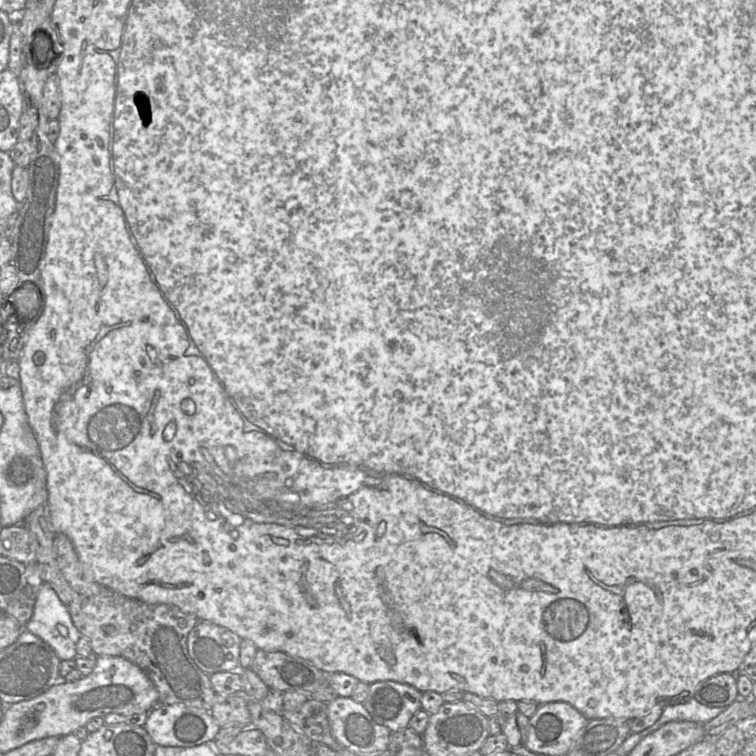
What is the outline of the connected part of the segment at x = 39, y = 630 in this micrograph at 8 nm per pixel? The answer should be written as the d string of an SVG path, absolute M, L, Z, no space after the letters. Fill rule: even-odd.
M42 583L33 615L23 629L46 642L61 661L77 657L76 644L82 635L73 624L67 606L49 584Z

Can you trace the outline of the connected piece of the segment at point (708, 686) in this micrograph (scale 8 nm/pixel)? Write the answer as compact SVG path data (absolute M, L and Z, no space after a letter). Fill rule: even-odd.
M720 673L706 679L693 698L708 707L728 707L739 698L736 674Z

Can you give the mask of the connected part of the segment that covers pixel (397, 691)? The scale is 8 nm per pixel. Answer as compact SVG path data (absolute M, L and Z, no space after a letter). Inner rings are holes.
M378 681L369 685L369 693L362 703L373 720L391 732L405 729L412 716L421 709L422 692L415 687L396 681Z

